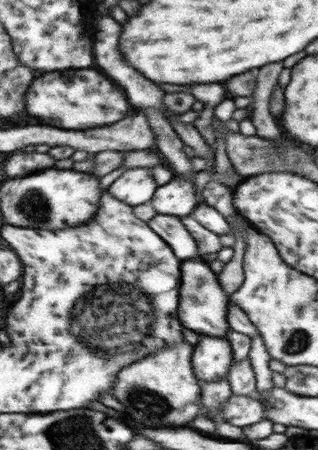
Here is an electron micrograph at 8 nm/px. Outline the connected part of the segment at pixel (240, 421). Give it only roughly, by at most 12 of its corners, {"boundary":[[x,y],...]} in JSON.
{"boundary":[[233,394],[222,409],[230,424],[245,429],[266,418],[255,396]]}

